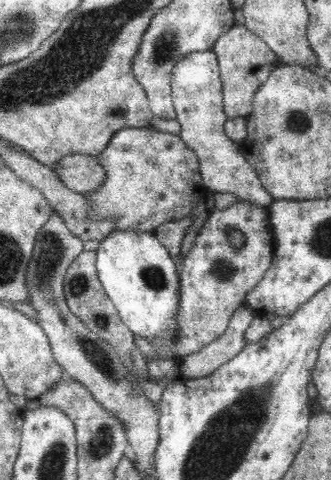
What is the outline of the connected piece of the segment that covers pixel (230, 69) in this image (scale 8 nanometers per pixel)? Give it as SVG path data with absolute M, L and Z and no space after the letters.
M234 25L228 32L221 34L213 51L219 62L223 105L227 118L247 117L252 112L253 96L274 68L280 64L276 53L246 26Z

